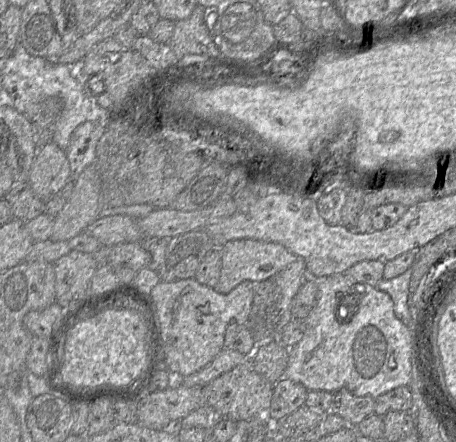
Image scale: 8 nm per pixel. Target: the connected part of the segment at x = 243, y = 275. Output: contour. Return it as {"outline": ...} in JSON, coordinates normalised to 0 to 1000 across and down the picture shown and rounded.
{"outline":[[[522,541],[498,548],[485,559],[485,581],[485,622],[471,649],[485,663],[502,663],[537,633],[579,636],[656,586],[618,552],[561,541]]]}

